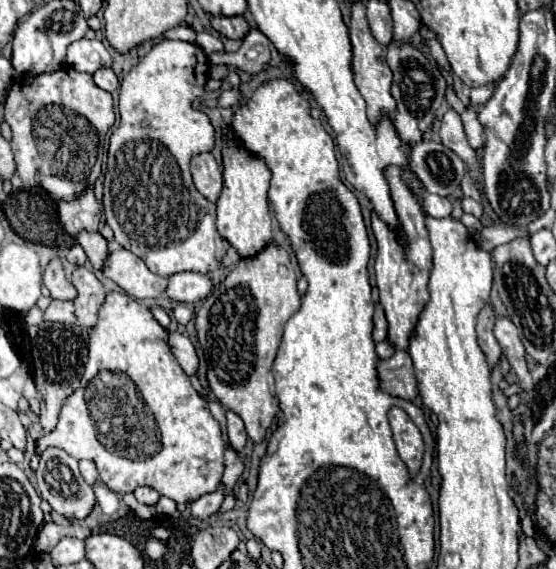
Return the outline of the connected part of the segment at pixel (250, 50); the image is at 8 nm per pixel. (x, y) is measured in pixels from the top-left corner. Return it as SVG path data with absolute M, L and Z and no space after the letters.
M253 27L247 37L243 39L243 45L235 53L225 53L217 51L209 55L211 63L223 63L223 65L233 65L249 75L257 75L269 65L269 39Z

